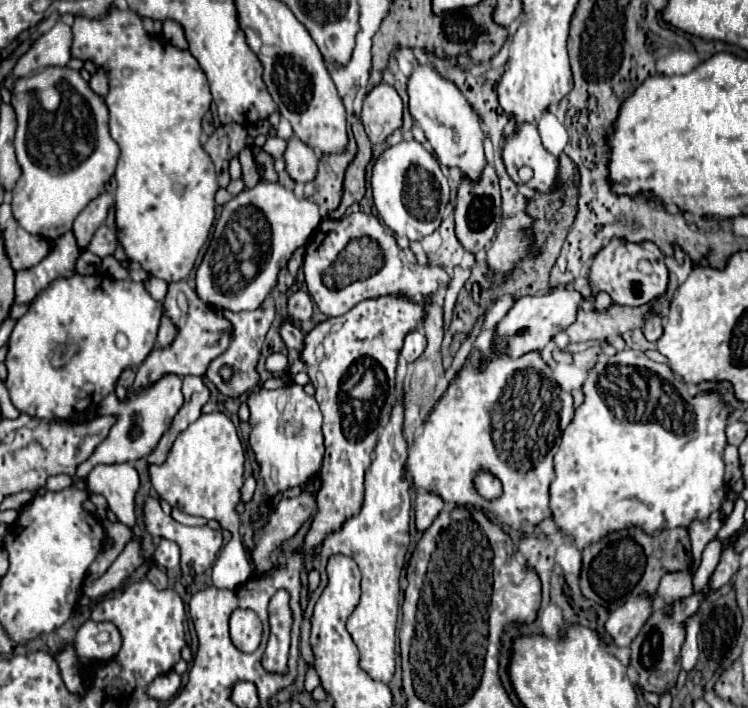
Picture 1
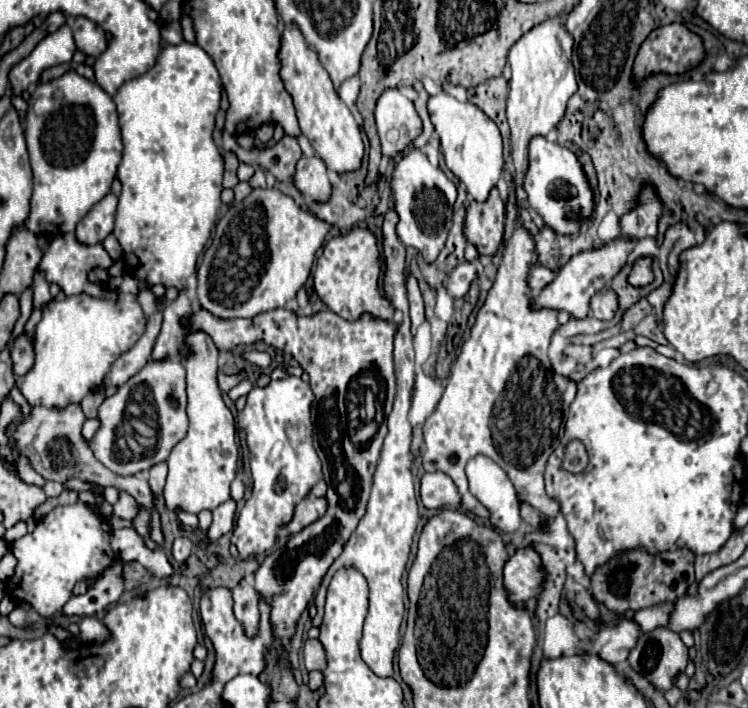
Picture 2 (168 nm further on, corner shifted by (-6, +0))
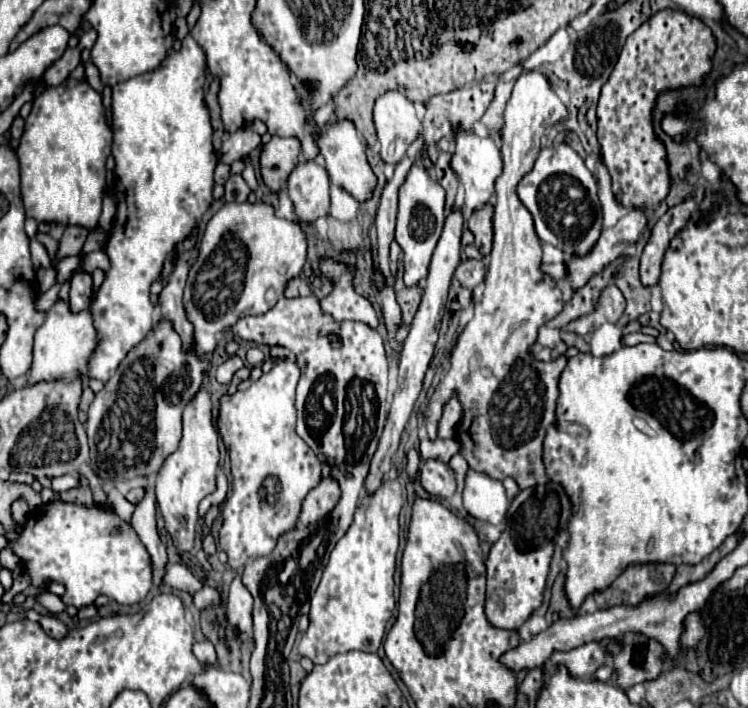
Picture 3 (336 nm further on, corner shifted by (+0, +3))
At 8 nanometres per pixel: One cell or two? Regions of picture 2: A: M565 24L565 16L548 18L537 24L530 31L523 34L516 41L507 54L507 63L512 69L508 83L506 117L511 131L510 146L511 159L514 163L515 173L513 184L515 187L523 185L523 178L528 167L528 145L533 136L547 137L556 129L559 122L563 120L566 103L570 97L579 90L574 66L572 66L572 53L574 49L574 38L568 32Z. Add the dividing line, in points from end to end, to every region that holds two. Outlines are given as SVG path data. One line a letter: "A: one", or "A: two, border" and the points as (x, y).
A: one

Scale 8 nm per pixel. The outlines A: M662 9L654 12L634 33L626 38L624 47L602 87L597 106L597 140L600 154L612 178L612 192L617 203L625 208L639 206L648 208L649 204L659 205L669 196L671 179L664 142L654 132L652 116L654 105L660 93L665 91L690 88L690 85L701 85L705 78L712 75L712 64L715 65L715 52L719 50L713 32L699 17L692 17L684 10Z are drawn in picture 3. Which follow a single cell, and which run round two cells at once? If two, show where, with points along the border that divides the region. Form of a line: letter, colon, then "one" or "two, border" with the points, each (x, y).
A: one

